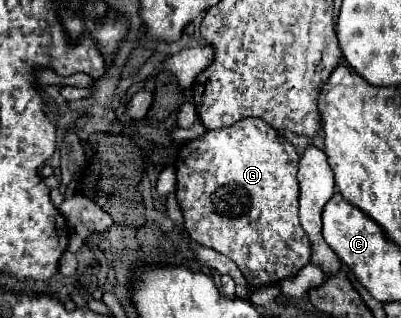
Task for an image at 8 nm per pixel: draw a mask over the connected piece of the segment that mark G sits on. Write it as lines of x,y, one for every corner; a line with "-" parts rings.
245,118
233,126
209,130
207,136
179,148
177,202
183,210
185,226
191,238
201,246
229,256
239,266
251,288
293,278
303,266
309,264
311,246
297,216
297,166
299,154
295,146
283,140
277,130
259,118

